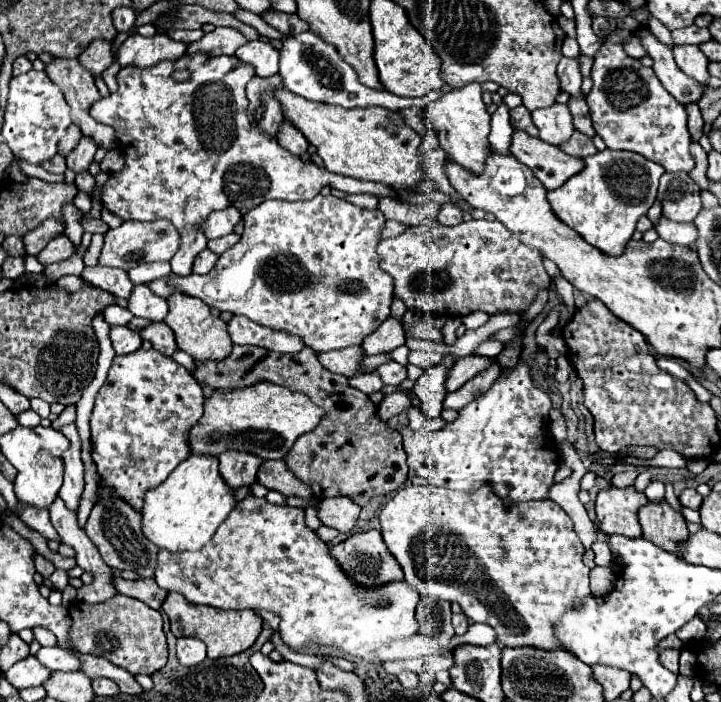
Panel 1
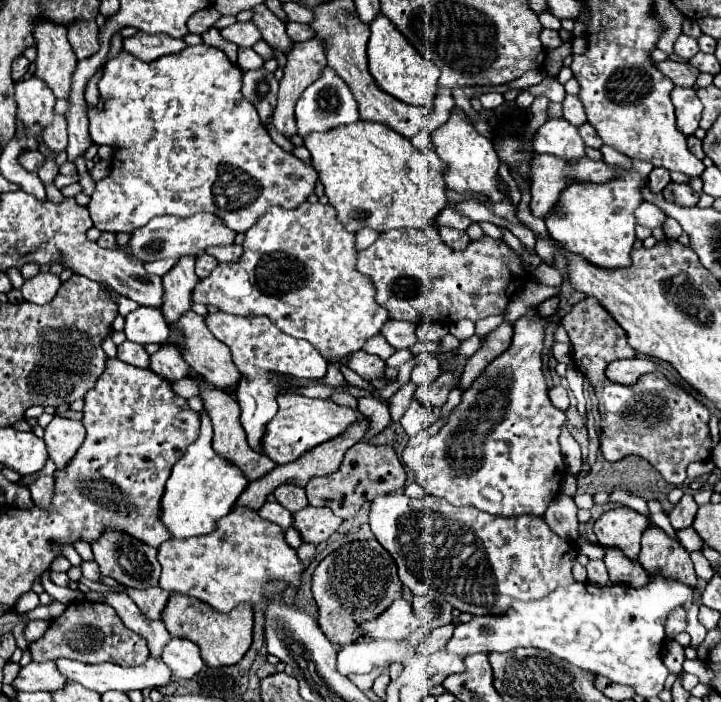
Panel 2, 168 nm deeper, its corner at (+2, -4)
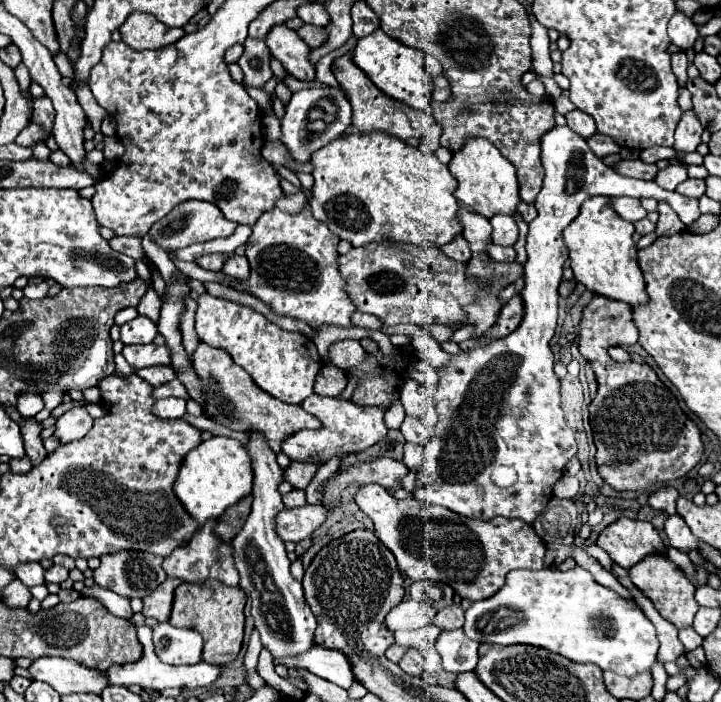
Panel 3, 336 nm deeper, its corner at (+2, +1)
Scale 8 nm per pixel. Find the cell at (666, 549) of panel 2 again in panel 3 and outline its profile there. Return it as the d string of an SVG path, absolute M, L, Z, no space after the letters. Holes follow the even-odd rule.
M651 553L643 561L639 561L633 569L629 569L631 581L655 603L657 611L671 621L675 627L689 627L693 623L693 617L699 609L695 601L695 587L689 583L687 575L679 565L675 565L667 555L663 553Z

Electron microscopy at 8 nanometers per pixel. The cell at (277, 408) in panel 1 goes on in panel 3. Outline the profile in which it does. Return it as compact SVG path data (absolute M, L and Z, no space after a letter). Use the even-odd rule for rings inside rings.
M313 393L311 397L307 397L303 401L303 409L307 413L315 415L323 423L323 427L321 429L301 429L301 431L289 435L281 443L281 451L293 461L309 461L309 459L317 457L321 463L325 463L327 459L331 459L337 453L363 451L363 449L375 445L377 441L381 441L389 431L385 419L383 419L383 415L385 415L383 407L375 407L375 405L361 407L361 405L355 405L353 401L321 397L321 395Z

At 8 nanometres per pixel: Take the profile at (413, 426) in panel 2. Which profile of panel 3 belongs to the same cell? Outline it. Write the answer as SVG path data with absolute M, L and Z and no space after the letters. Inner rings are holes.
M405 417L403 425L401 425L401 433L403 433L405 441L425 445L425 443L429 443L433 429L425 427L425 425L419 421L419 417Z

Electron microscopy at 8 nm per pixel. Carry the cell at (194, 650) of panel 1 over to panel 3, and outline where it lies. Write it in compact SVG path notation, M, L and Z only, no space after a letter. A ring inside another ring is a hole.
M161 623L153 629L153 643L159 659L169 665L195 665L201 661L203 639L191 629Z

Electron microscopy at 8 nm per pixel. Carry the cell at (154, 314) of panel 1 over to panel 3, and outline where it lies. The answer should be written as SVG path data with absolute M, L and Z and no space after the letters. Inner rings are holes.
M137 315L133 321L121 325L121 341L125 345L151 343L157 335L157 323L145 315Z

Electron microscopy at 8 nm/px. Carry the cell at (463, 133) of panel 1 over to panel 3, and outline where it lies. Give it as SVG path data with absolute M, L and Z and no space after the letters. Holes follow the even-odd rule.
M465 139L463 147L453 153L449 161L449 171L457 179L457 189L455 197L457 201L469 205L473 211L485 215L487 219L503 213L503 215L513 215L517 205L519 205L519 187L517 187L517 177L515 177L515 167L497 151L497 147L483 139Z

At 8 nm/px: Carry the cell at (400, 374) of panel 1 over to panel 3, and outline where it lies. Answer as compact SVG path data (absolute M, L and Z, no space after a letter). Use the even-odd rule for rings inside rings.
M345 339L345 341L337 341L329 347L329 357L331 357L333 365L349 371L353 367L359 367L367 359L367 351L361 347L359 341Z

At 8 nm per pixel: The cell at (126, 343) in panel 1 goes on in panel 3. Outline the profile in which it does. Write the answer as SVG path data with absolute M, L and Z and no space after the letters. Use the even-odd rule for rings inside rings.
M125 345L123 357L135 369L153 367L153 365L169 365L169 349L165 345Z

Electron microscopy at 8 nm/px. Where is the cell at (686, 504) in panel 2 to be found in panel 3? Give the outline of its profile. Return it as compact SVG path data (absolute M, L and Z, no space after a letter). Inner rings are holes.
M669 515L667 521L665 521L665 533L671 541L673 547L681 549L681 551L691 551L691 549L697 549L697 539L695 535L691 533L691 529L685 525L685 521L681 519L681 515Z

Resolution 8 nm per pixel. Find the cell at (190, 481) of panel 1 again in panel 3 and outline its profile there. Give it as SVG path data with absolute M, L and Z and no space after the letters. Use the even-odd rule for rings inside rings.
M211 437L201 441L195 449L191 449L179 469L173 491L179 497L185 511L203 525L207 519L219 517L227 507L235 505L251 491L253 473L251 461L237 439L231 437Z

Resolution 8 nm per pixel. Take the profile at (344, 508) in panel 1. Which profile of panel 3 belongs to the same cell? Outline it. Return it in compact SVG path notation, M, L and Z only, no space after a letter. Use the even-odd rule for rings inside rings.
M303 505L303 507L293 507L293 509L283 509L277 517L279 525L279 537L283 541L293 541L299 543L307 537L311 537L327 519L327 509L323 505Z

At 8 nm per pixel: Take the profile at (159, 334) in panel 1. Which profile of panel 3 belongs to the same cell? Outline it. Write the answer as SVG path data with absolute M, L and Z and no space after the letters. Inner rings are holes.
M155 365L155 367L147 367L139 371L139 377L143 377L147 383L151 383L153 387L159 387L171 379L175 379L175 371L169 365Z

